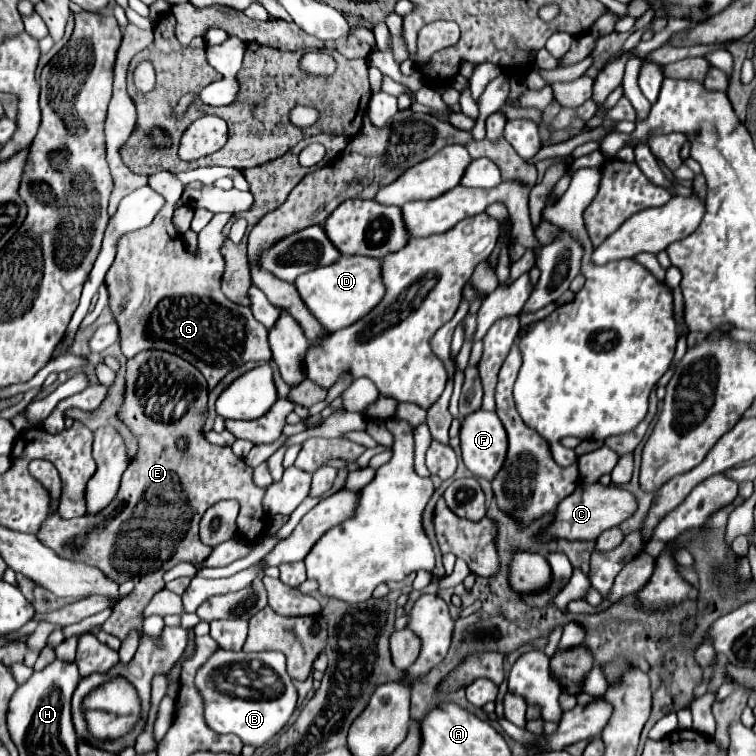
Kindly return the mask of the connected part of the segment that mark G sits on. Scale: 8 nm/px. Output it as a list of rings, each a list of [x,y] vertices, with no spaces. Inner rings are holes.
[[[169,213],[155,215],[155,219],[149,227],[125,233],[117,241],[117,255],[105,275],[105,285],[109,289],[111,315],[119,325],[121,351],[127,359],[131,359],[139,351],[147,351],[147,349],[169,351],[169,353],[189,361],[193,367],[197,367],[203,373],[203,377],[207,379],[209,389],[213,389],[233,367],[237,367],[245,361],[265,363],[271,359],[271,349],[267,343],[267,329],[263,325],[259,325],[259,321],[255,321],[249,307],[237,305],[221,293],[221,275],[223,275],[223,267],[225,267],[223,257],[221,257],[221,247],[227,239],[240,243],[248,225],[245,219],[238,218],[230,232],[225,235],[223,228],[227,225],[229,217],[231,217],[231,213],[219,213],[211,219],[211,223],[199,233],[195,253],[189,253],[187,247],[183,245],[181,235],[175,231]]]

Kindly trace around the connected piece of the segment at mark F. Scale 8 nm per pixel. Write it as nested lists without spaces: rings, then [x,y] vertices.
[[[475,411],[461,421],[461,457],[475,475],[491,481],[507,453],[507,433],[493,411]]]

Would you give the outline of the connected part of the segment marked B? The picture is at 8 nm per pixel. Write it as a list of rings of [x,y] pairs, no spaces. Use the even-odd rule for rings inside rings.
[[[217,649],[207,663],[197,669],[195,689],[199,689],[205,705],[205,723],[215,733],[233,733],[243,743],[261,747],[277,735],[291,719],[297,703],[297,691],[285,669],[285,655],[279,651],[227,651]],[[243,675],[243,677],[241,677]],[[239,679],[249,679],[239,681]],[[237,695],[271,695],[271,699],[243,699]]]

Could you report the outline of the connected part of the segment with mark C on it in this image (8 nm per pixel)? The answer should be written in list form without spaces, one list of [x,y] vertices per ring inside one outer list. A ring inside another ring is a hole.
[[[583,483],[579,485],[567,499],[559,503],[559,509],[555,513],[555,523],[547,531],[545,539],[597,539],[603,531],[613,529],[621,525],[625,519],[629,519],[637,511],[637,499],[631,491],[623,487],[603,487],[601,483]]]

